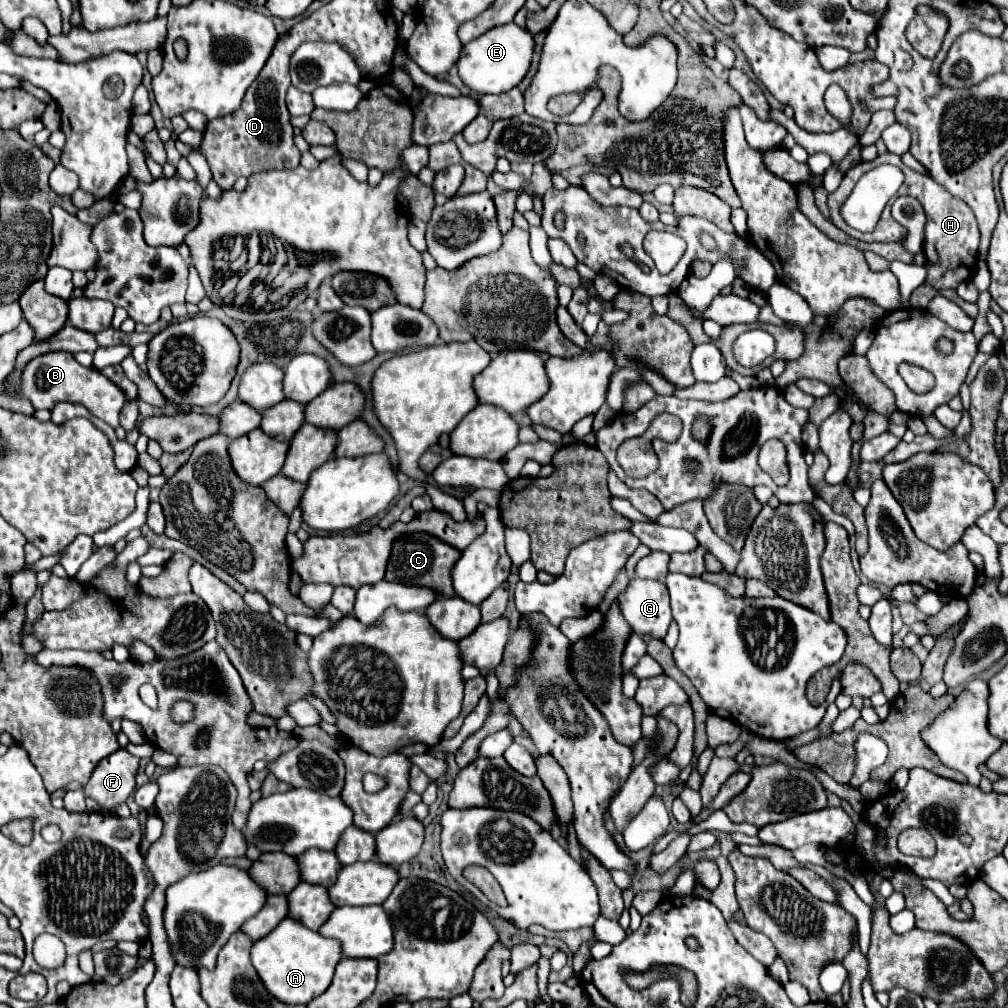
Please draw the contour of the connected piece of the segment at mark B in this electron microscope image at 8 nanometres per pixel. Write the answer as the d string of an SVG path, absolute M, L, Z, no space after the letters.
M64 351L34 357L24 369L22 393L32 401L34 409L52 409L60 401L84 403L92 415L104 419L112 427L118 427L118 415L126 403L126 395L118 389L118 385L106 379L98 369L82 367L70 353Z

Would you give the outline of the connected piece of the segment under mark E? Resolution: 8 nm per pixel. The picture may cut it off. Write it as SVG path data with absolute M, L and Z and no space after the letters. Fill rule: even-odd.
M516 23L494 27L462 47L458 59L460 79L474 93L482 93L482 95L510 91L526 77L532 63L532 53L534 53L534 35L528 29L522 29Z

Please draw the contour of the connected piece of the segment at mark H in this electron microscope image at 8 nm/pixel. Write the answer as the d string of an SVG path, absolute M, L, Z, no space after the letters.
M894 153L878 155L874 161L856 165L854 169L848 171L848 175L844 175L840 187L838 187L834 193L830 193L830 197L828 197L828 207L830 207L832 223L834 223L836 227L840 227L842 231L846 231L850 237L860 239L860 241L882 241L882 243L884 243L884 241L898 241L900 237L906 235L906 229L904 229L902 225L880 225L880 223L890 223L890 221L892 221L892 217L890 217L890 205L886 205L886 209L882 211L882 217L880 217L876 229L870 231L870 233L862 233L862 231L856 231L856 229L848 227L846 221L842 219L842 215L840 215L840 207L842 207L842 203L848 199L848 195L852 193L856 181L858 181L866 171L870 171L870 169L874 169L874 167L878 167L878 165L884 165L884 163L894 163L894 165L898 165L898 167L904 171L906 179L904 179L904 185L900 187L898 193L900 193L900 195L912 195L912 197L916 197L916 199L922 203L922 207L924 207L924 211L926 211L926 215L928 215L928 223L926 223L926 229L924 229L924 231L926 231L924 253L926 253L926 257L928 257L928 281L926 281L926 283L930 283L930 285L934 285L934 287L938 287L938 289L946 289L946 287L952 287L952 289L954 289L958 283L968 281L968 279L974 275L974 269L976 269L978 243L980 243L980 231L978 231L978 223L976 223L976 217L974 217L972 209L970 209L964 201L952 197L952 195L950 195L942 185L938 185L930 175L922 175L922 173L906 167L906 165L902 163L902 159L900 159L898 155L894 155Z

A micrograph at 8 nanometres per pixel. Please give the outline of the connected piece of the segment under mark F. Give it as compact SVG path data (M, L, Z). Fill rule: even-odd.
M118 749L94 769L84 788L85 796L100 803L102 809L114 809L134 793L138 767L138 757L126 749Z

